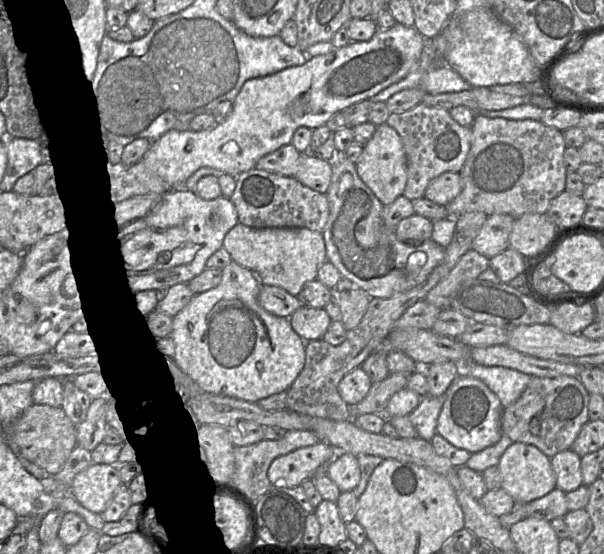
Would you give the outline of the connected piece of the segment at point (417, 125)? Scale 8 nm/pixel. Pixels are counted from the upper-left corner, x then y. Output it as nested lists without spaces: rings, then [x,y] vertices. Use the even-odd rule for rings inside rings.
[[[418,104],[402,113],[391,113],[386,123],[399,134],[406,154],[407,183],[403,196],[413,201],[422,198],[429,183],[444,172],[459,173],[462,169],[472,143],[472,127],[461,126],[450,115],[449,110]]]

